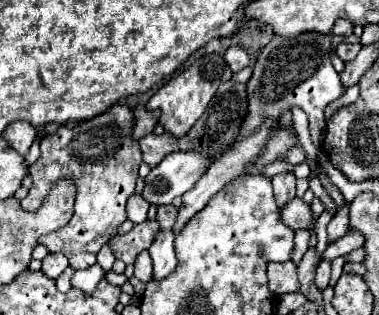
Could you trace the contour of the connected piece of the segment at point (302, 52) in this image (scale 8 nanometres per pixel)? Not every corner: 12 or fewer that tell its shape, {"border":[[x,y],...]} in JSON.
{"border":[[328,34],[274,38],[248,80],[236,142],[294,106],[322,146],[344,94]]}

